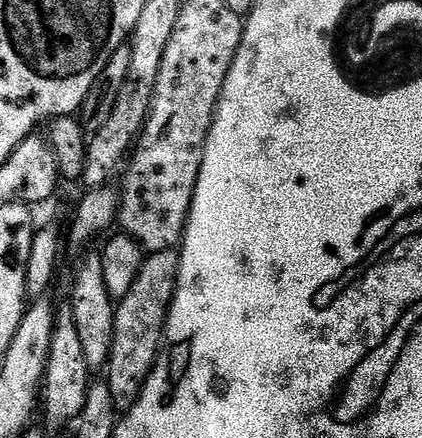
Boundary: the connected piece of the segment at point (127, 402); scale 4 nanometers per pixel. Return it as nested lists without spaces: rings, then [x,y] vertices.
[[[176,250],[159,251],[159,257],[150,254],[142,262],[139,277],[135,285],[116,304],[113,317],[113,348],[109,350],[107,364],[107,382],[111,397],[118,412],[128,413],[135,405],[138,395],[145,388],[145,382],[157,366],[163,351],[165,323],[169,319],[169,306],[173,304],[173,295],[177,292],[177,274],[181,264],[180,254]]]

